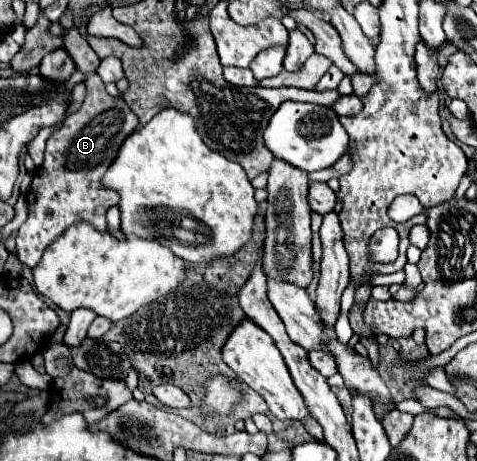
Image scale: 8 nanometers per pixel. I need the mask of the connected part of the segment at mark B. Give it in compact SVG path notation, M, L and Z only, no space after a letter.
M79 27L67 29L65 49L73 57L77 69L85 75L87 95L79 111L71 113L63 123L63 129L55 131L47 139L45 161L33 175L33 185L29 191L29 215L17 233L17 257L21 263L35 267L45 249L65 233L77 221L91 223L97 231L107 231L105 213L109 207L117 205L119 195L111 189L103 189L99 185L107 165L115 159L115 149L123 143L123 137L137 127L137 115L125 105L121 97L111 97L105 91L101 77L97 75L97 67L101 57L91 49L85 37L79 33Z

